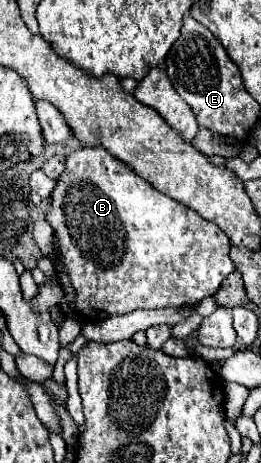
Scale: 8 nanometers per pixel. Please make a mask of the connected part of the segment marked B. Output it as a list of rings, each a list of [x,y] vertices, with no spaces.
[[[84,147],[72,155],[68,155],[66,159],[66,169],[58,179],[58,187],[52,193],[52,203],[50,203],[50,213],[46,215],[48,223],[56,229],[60,245],[62,245],[62,253],[64,253],[64,265],[70,273],[72,285],[78,293],[78,301],[76,305],[80,307],[82,315],[86,319],[104,319],[110,315],[124,315],[136,309],[162,309],[162,307],[184,307],[184,305],[196,305],[198,301],[202,301],[204,297],[214,295],[222,281],[234,271],[234,263],[228,257],[230,251],[230,241],[228,237],[216,227],[216,223],[206,221],[204,217],[200,217],[196,211],[188,209],[186,205],[174,201],[172,197],[160,193],[158,189],[154,189],[146,179],[140,179],[126,163],[120,163],[116,157],[112,157],[108,151],[104,151],[104,147]]]

